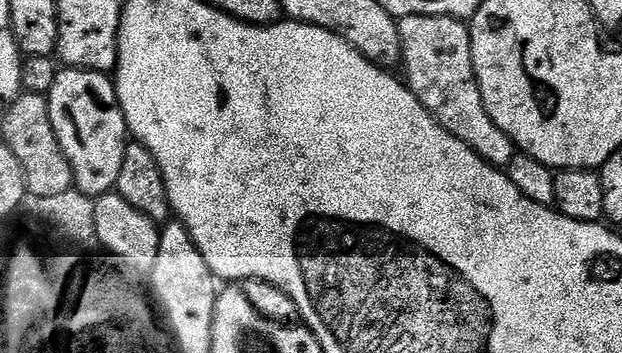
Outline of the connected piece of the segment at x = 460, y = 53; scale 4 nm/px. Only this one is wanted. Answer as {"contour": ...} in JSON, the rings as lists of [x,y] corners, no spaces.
{"contour":[[[406,16],[399,19],[400,44],[403,77],[406,79],[408,89],[418,96],[418,100],[438,120],[446,132],[458,136],[462,144],[466,144],[482,160],[486,160],[497,168],[506,168],[510,164],[514,153],[512,141],[490,120],[490,112],[486,112],[486,104],[482,100],[482,92],[478,88],[478,80],[474,72],[474,60],[472,59],[472,32],[461,19],[447,18],[446,16]]]}

